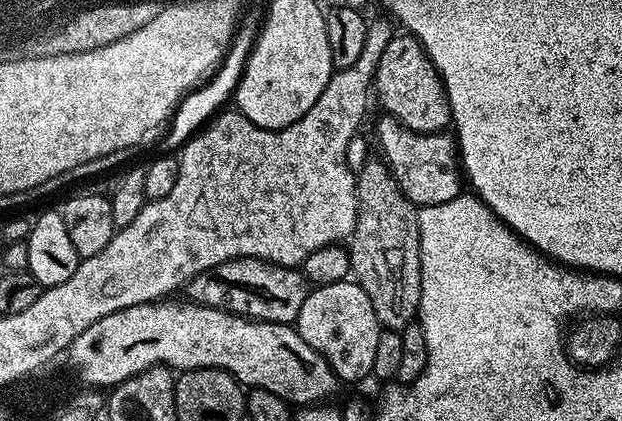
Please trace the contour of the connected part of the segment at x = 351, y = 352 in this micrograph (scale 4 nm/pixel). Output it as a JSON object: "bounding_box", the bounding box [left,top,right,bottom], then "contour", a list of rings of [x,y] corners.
{"bounding_box":[293,279,381,382],"contour":[[[354,279],[314,286],[308,292],[305,303],[301,303],[293,328],[299,332],[301,339],[305,339],[305,343],[309,343],[309,347],[313,347],[313,351],[327,360],[340,382],[363,381],[372,376],[381,326],[369,295],[365,295]]]}

